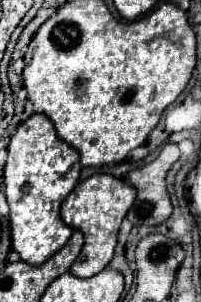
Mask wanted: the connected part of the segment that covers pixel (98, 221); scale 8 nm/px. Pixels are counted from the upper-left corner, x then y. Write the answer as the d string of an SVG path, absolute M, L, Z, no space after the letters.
M93 174L91 178L77 184L75 190L65 198L65 202L61 206L61 218L71 228L81 230L85 236L83 250L81 250L79 258L75 260L75 264L71 266L71 274L75 274L79 278L89 278L89 276L101 272L111 262L113 250L117 246L121 222L127 216L129 208L133 206L135 196L137 196L137 190L129 182L115 178L111 174Z

